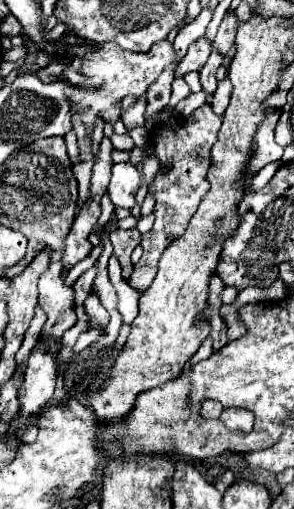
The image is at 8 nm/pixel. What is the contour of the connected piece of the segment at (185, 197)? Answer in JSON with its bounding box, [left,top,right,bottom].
[127,104,221,292]

